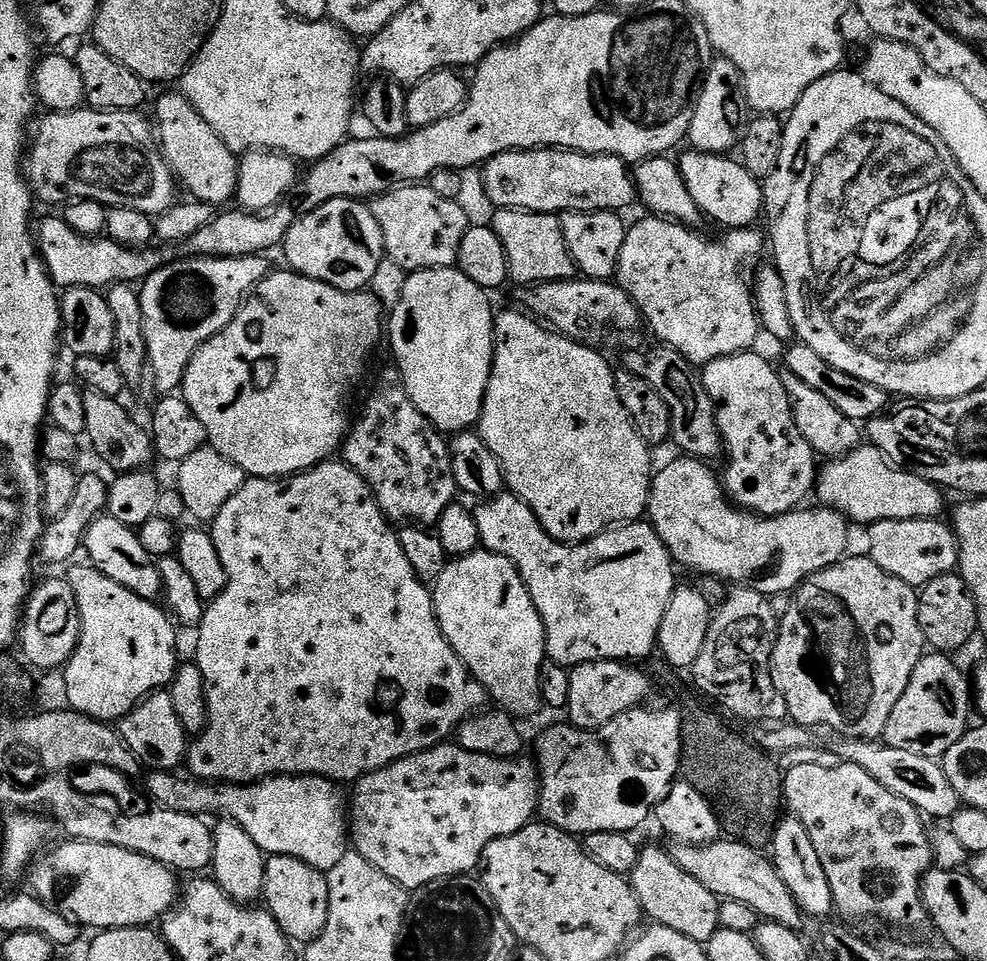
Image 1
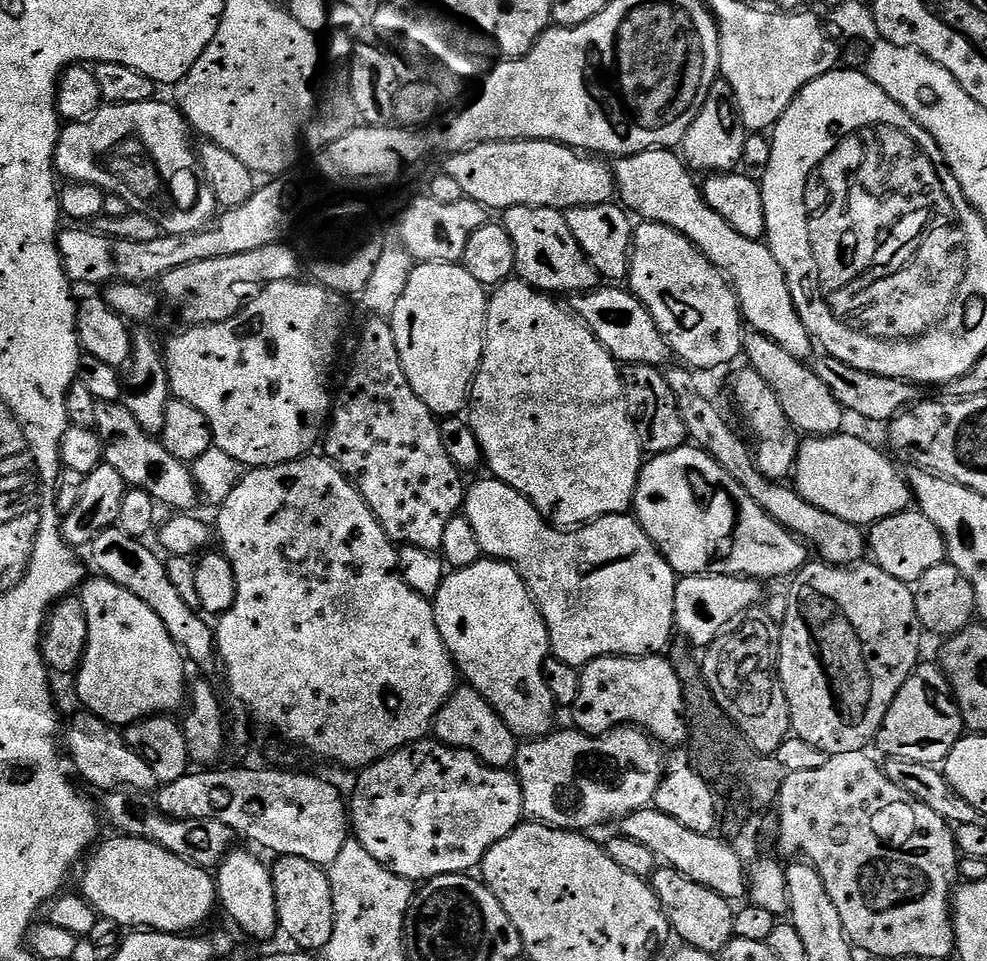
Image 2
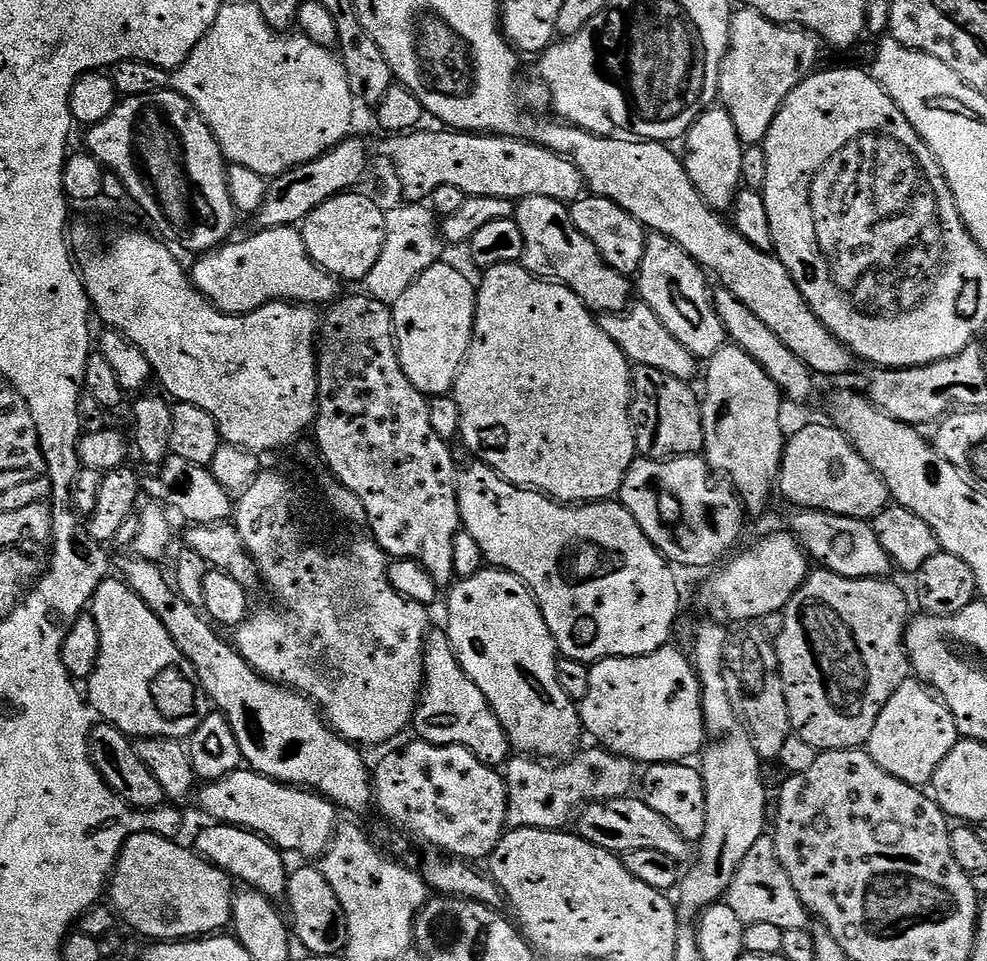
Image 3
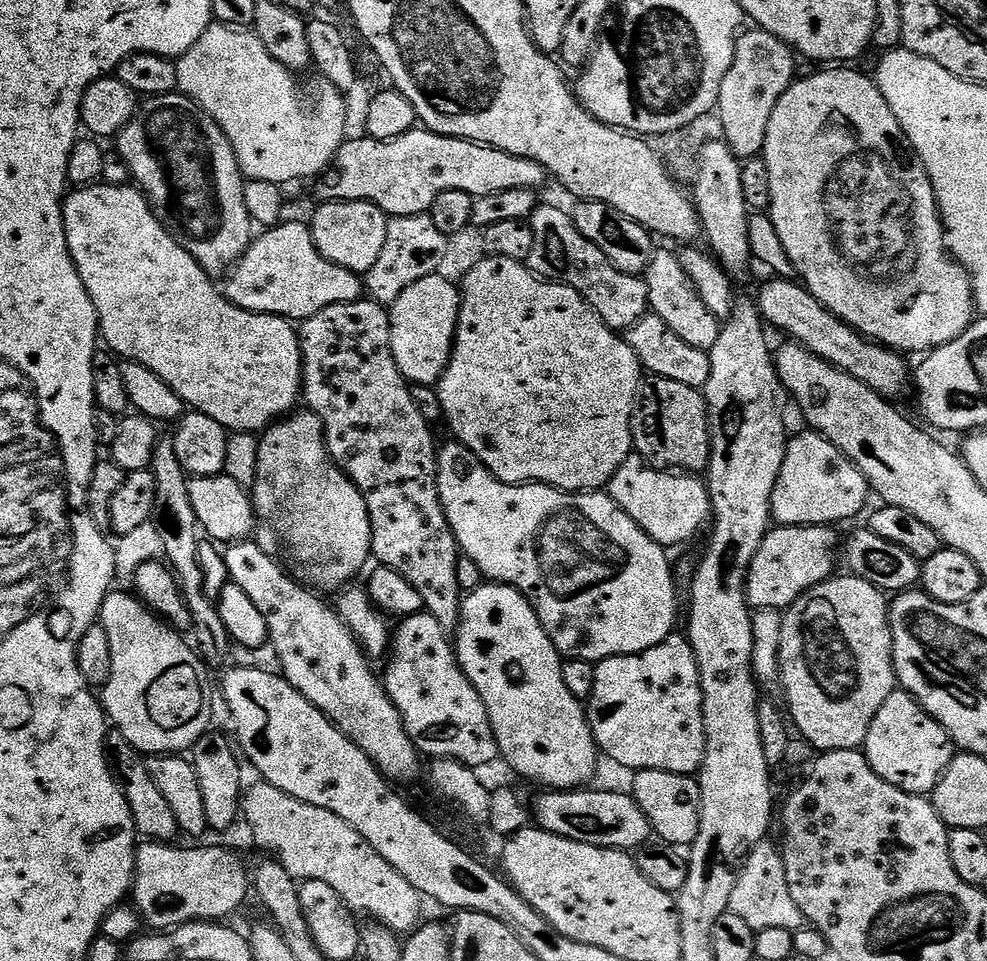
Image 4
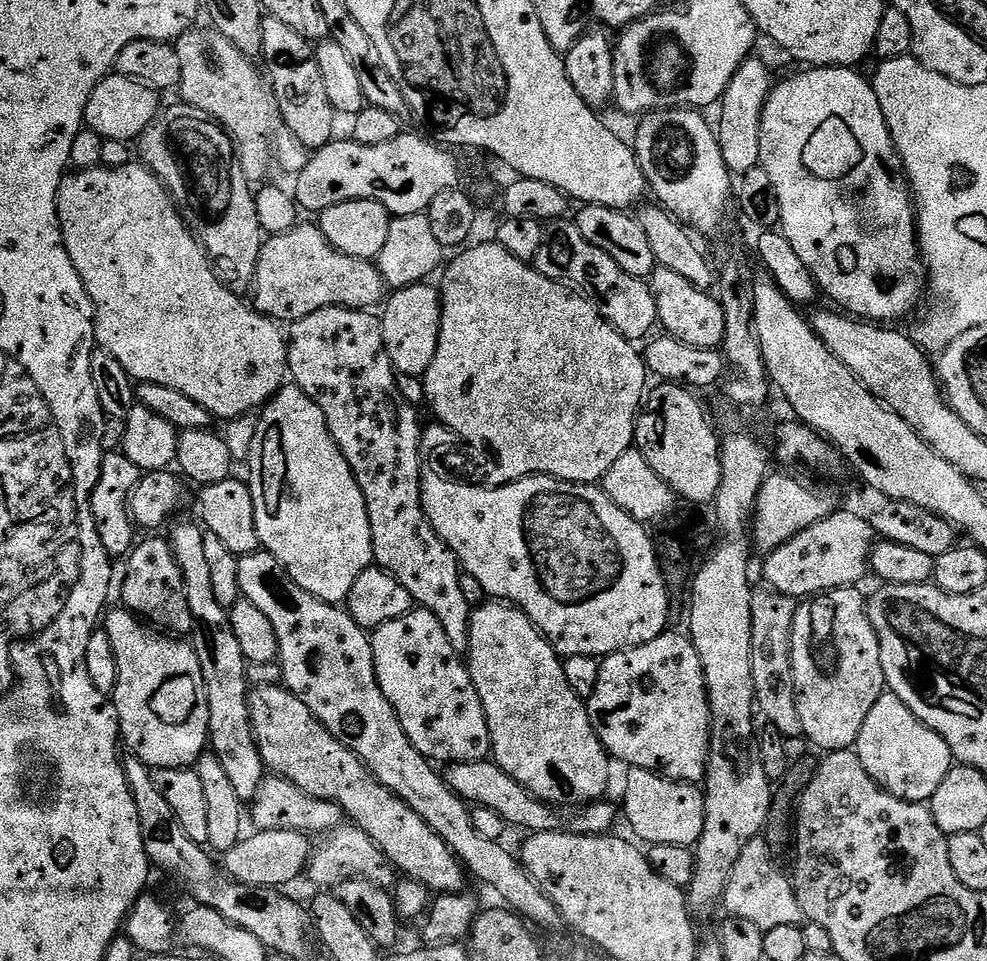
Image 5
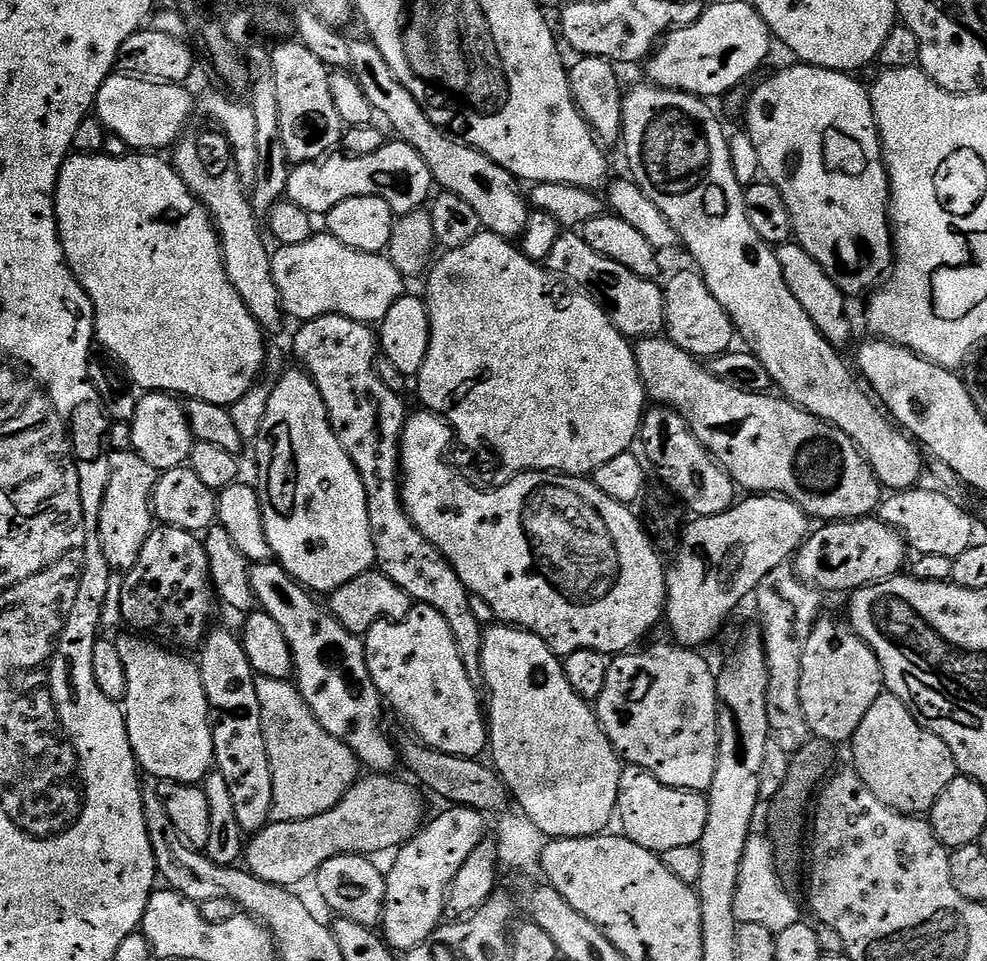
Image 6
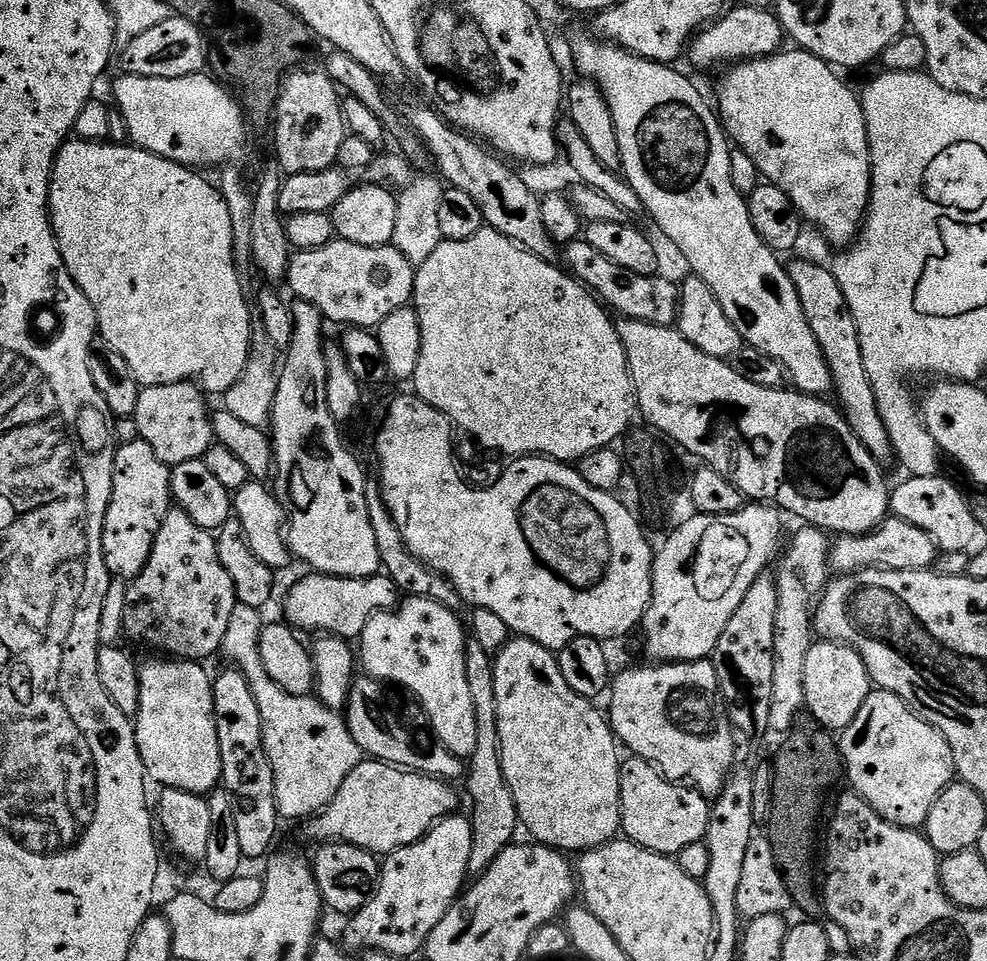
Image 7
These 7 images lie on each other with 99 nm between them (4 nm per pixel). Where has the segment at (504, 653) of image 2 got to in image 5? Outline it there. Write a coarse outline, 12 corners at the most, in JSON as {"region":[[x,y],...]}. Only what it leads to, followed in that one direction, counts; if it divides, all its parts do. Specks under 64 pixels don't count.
{"region":[[521,608],[472,613],[490,756],[560,810],[612,776],[588,705]]}

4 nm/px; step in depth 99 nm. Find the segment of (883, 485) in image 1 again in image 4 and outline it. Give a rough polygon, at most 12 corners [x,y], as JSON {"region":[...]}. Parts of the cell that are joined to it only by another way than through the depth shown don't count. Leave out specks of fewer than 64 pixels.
{"region":[[818,432],[791,437],[772,491],[777,525],[840,526],[870,497]]}

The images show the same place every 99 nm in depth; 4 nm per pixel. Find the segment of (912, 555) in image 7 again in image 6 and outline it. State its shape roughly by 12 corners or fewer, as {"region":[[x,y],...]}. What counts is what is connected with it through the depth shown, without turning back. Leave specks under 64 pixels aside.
{"region":[[875,515],[801,544],[805,584],[851,594],[899,576],[904,537]]}

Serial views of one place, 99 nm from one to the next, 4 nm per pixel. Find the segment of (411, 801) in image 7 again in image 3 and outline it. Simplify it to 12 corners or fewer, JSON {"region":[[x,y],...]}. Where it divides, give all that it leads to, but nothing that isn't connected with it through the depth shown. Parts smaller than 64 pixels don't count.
{"region":[[142,831],[110,877],[111,907],[152,942],[232,923],[233,877]]}

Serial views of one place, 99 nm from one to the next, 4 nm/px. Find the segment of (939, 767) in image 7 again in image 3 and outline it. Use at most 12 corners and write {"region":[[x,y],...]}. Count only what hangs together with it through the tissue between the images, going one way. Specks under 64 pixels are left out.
{"region":[[921,680],[894,690],[866,751],[886,774],[931,785],[961,734]]}

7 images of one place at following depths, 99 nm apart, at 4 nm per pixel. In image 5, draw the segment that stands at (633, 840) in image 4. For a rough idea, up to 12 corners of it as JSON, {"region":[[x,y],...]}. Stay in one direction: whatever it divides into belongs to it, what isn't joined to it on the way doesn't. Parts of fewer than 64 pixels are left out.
{"region":[[491,759],[453,764],[446,779],[469,805],[525,833],[606,836],[609,802],[557,810]]}

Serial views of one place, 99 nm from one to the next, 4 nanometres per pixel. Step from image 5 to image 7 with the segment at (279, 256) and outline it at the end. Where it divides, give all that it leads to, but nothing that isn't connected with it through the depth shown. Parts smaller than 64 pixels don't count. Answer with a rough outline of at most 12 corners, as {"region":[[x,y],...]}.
{"region":[[339,238],[296,252],[293,297],[369,330],[412,304],[395,246]]}

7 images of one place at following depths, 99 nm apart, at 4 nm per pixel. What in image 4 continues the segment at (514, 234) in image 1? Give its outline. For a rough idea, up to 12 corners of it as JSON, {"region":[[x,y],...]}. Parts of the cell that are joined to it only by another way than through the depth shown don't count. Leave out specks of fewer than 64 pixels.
{"region":[[540,206],[526,264],[570,286],[618,333],[649,315],[618,270],[567,211]]}

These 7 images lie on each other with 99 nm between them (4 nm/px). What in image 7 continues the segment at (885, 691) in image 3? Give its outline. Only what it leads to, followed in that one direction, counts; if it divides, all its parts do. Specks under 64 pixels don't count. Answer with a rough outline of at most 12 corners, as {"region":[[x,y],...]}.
{"region":[[848,644],[806,654],[804,708],[833,734],[874,691]]}

